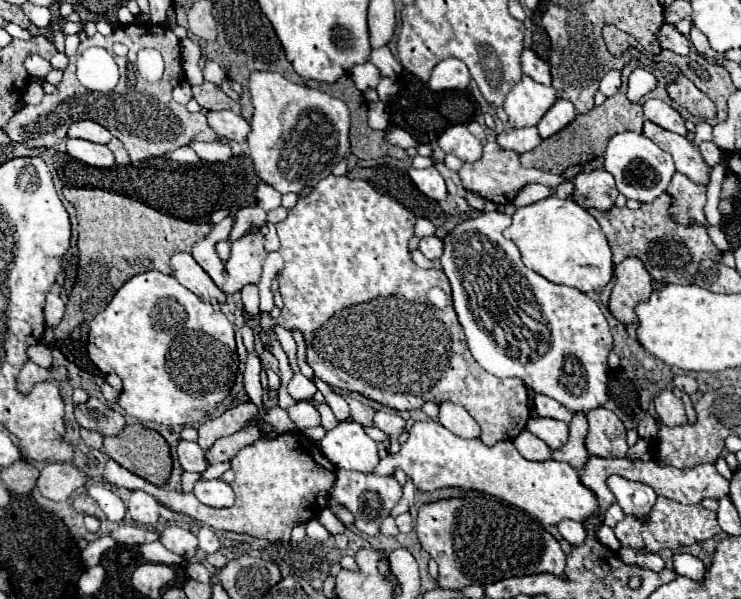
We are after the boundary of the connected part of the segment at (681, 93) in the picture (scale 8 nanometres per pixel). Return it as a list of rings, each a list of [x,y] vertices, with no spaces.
[[[679,74],[677,82],[667,86],[667,92],[669,92],[673,102],[683,106],[689,114],[693,114],[697,118],[705,118],[707,120],[707,118],[715,118],[717,116],[717,110],[715,110],[715,104],[711,102],[711,98],[705,92],[701,92],[683,74]]]

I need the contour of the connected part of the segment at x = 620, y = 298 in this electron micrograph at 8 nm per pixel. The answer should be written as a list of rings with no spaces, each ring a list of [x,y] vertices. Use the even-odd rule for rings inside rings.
[[[625,258],[621,264],[615,266],[615,274],[617,282],[609,298],[609,310],[623,324],[635,322],[637,316],[633,308],[639,302],[649,300],[653,292],[653,278],[639,258]]]

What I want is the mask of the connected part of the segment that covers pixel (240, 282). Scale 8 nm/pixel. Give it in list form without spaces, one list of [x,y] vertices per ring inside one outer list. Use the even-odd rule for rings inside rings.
[[[227,216],[227,218],[223,220],[223,222],[219,222],[219,224],[215,224],[215,226],[213,226],[213,230],[211,230],[211,234],[209,234],[209,236],[205,236],[203,240],[199,240],[199,242],[197,242],[197,244],[193,246],[193,250],[191,250],[191,256],[193,256],[195,260],[197,260],[197,264],[199,264],[199,266],[201,266],[201,268],[203,268],[203,270],[205,270],[205,272],[207,272],[207,274],[211,276],[211,280],[213,280],[213,282],[215,282],[215,284],[217,284],[217,286],[219,286],[219,288],[221,288],[221,290],[225,292],[225,294],[235,294],[235,292],[239,292],[239,290],[241,290],[243,286],[247,286],[247,284],[259,284],[259,278],[261,278],[261,264],[263,264],[263,260],[265,260],[265,256],[267,256],[267,250],[263,248],[263,242],[265,242],[265,238],[263,238],[263,236],[261,236],[259,232],[249,232],[249,234],[245,234],[245,236],[241,236],[239,240],[235,240],[235,242],[229,242],[229,232],[231,232],[231,228],[233,228],[233,218],[231,218],[231,216]],[[219,240],[227,240],[227,242],[229,242],[229,246],[231,246],[231,256],[229,256],[229,260],[227,260],[225,264],[223,264],[223,262],[219,260],[219,256],[217,256],[217,252],[215,252],[215,244],[217,244]]]

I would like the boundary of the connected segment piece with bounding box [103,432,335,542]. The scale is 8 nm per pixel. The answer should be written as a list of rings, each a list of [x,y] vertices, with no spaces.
[[[301,432],[279,434],[273,440],[257,440],[251,446],[243,446],[231,458],[231,470],[235,472],[233,492],[235,504],[229,508],[211,508],[201,504],[193,494],[183,494],[177,490],[157,488],[133,472],[119,466],[115,460],[105,464],[103,478],[109,484],[145,490],[155,496],[161,504],[169,506],[173,512],[191,516],[193,520],[207,524],[215,530],[231,530],[239,534],[249,534],[267,542],[287,542],[291,538],[293,526],[317,518],[329,502],[329,490],[335,482],[335,466],[321,454],[321,448],[315,442],[309,442]]]

